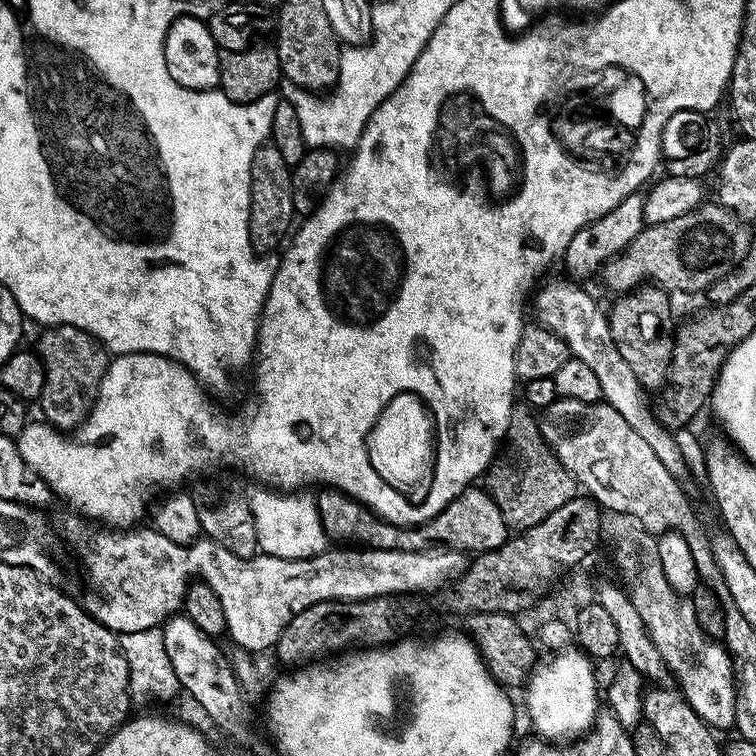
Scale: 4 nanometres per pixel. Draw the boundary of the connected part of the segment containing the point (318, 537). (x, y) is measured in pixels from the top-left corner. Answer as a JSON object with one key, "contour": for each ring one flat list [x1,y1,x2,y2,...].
{"contour":[[257,487,256,493,248,496,254,522,258,530,260,552,283,560,310,560,329,551,330,541,324,533,316,501,308,494,281,494,267,487]]}

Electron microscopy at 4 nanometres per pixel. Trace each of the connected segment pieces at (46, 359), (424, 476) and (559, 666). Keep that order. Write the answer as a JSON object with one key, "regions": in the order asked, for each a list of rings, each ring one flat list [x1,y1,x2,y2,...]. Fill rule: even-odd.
{"regions":[[[58,324,49,327,40,336,40,348,38,355,44,363,44,389,38,401,38,407,44,411,43,419,57,432,65,434,79,429,80,425,92,415,92,406,96,402,96,396,100,392,100,380,108,371,109,357,104,357,105,349,98,343,96,337,73,324]],[[413,392,398,394,380,411,367,441,370,466,378,470,382,479,403,496,416,502,423,500,432,484,432,468,436,464,434,416,429,405]],[[560,650,553,660,537,663,526,685,528,716,536,727,535,735,548,740,572,740,583,735,596,722,596,676,592,673,593,661,579,650]]]}

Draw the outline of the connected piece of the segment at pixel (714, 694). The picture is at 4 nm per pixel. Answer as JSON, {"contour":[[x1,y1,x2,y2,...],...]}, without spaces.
{"contour":[[605,511,600,518,600,538,603,547,605,549,608,547,608,552,612,555,612,564,620,575,619,583,626,589,635,609,642,616,645,630,657,647,658,654,667,664,667,671,672,676,676,675,675,683,679,691,684,693,688,705,702,717,709,728,731,729,736,723,736,673,732,670,732,657,719,639,707,636,702,626,698,626,696,608,691,599,675,592,670,582,666,582,666,574,662,574,662,562,658,558,656,536,649,529,644,528,643,524,638,522,638,518,631,517,628,513]]}

